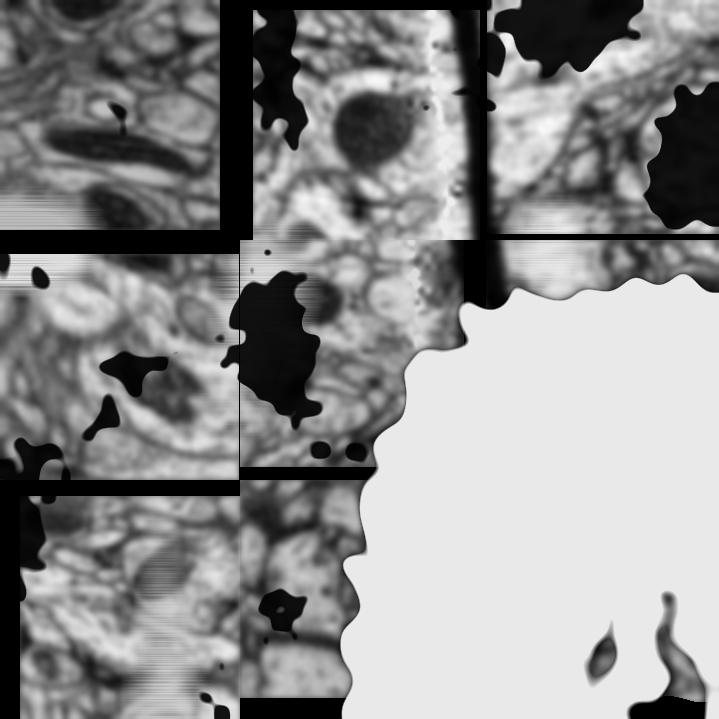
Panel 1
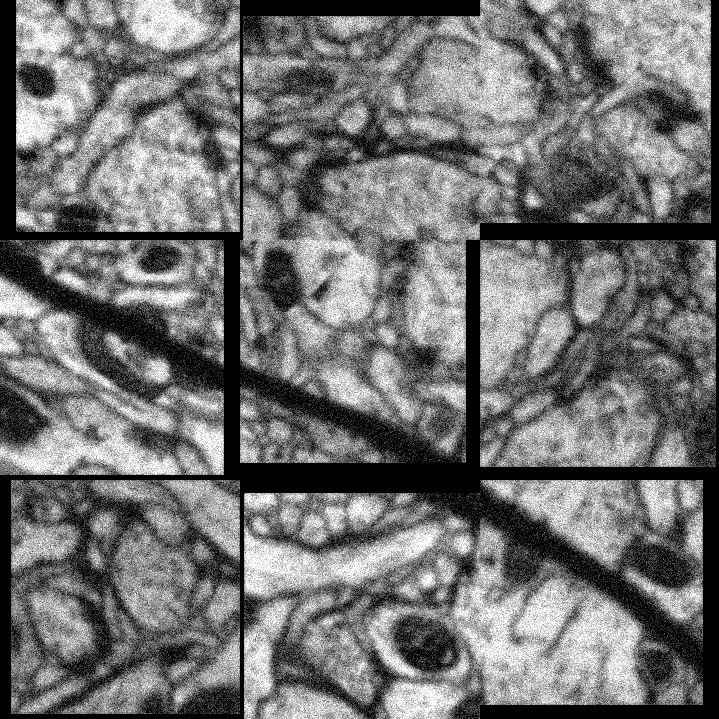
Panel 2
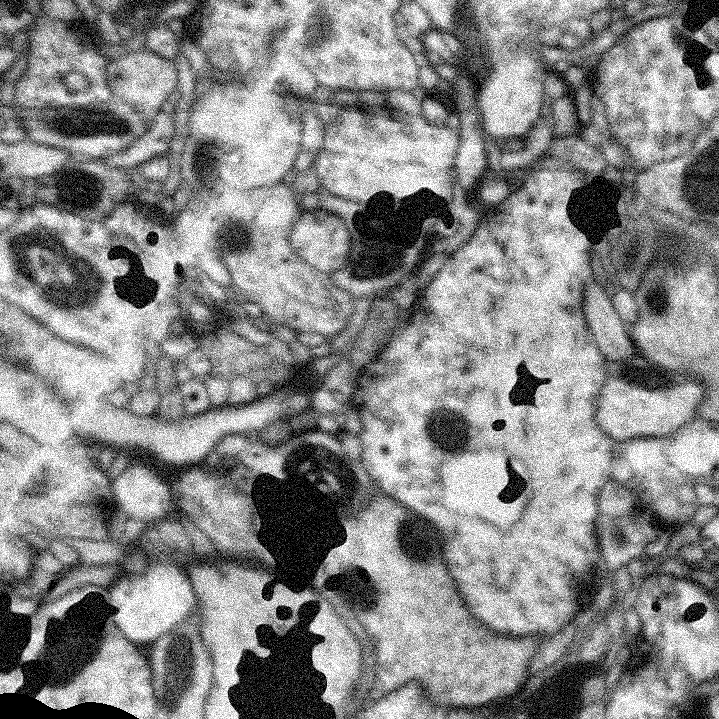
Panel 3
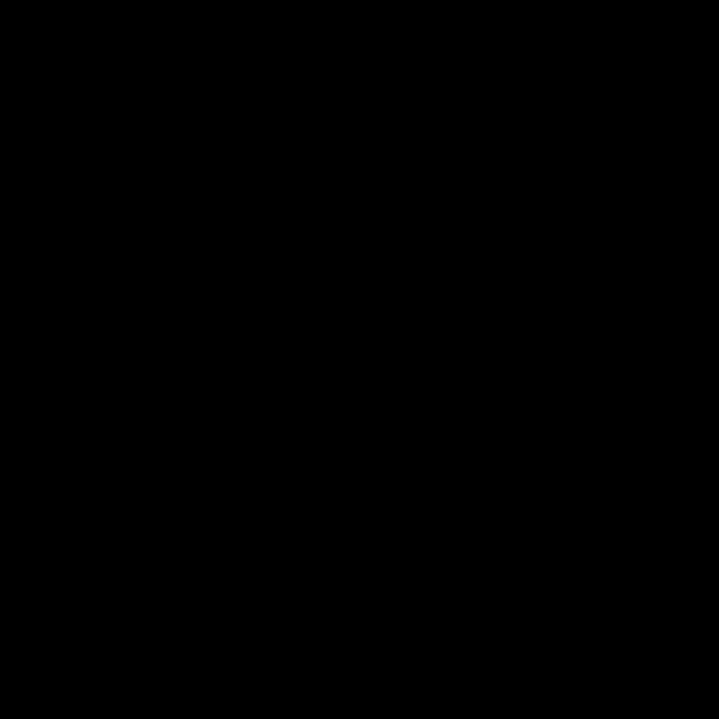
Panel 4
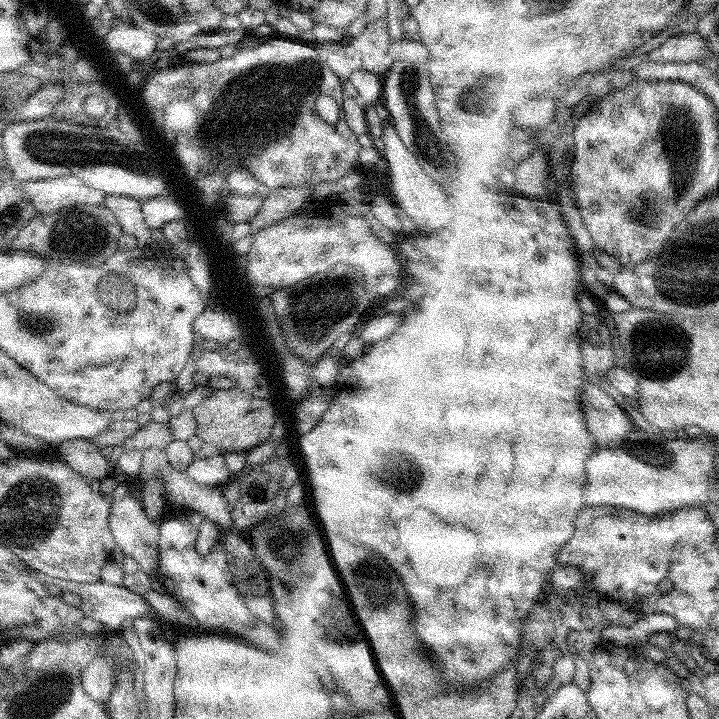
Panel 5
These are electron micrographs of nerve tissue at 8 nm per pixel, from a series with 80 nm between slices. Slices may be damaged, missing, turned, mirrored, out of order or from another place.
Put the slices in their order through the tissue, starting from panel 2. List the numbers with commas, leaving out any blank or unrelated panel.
2, 3, 1, 5

